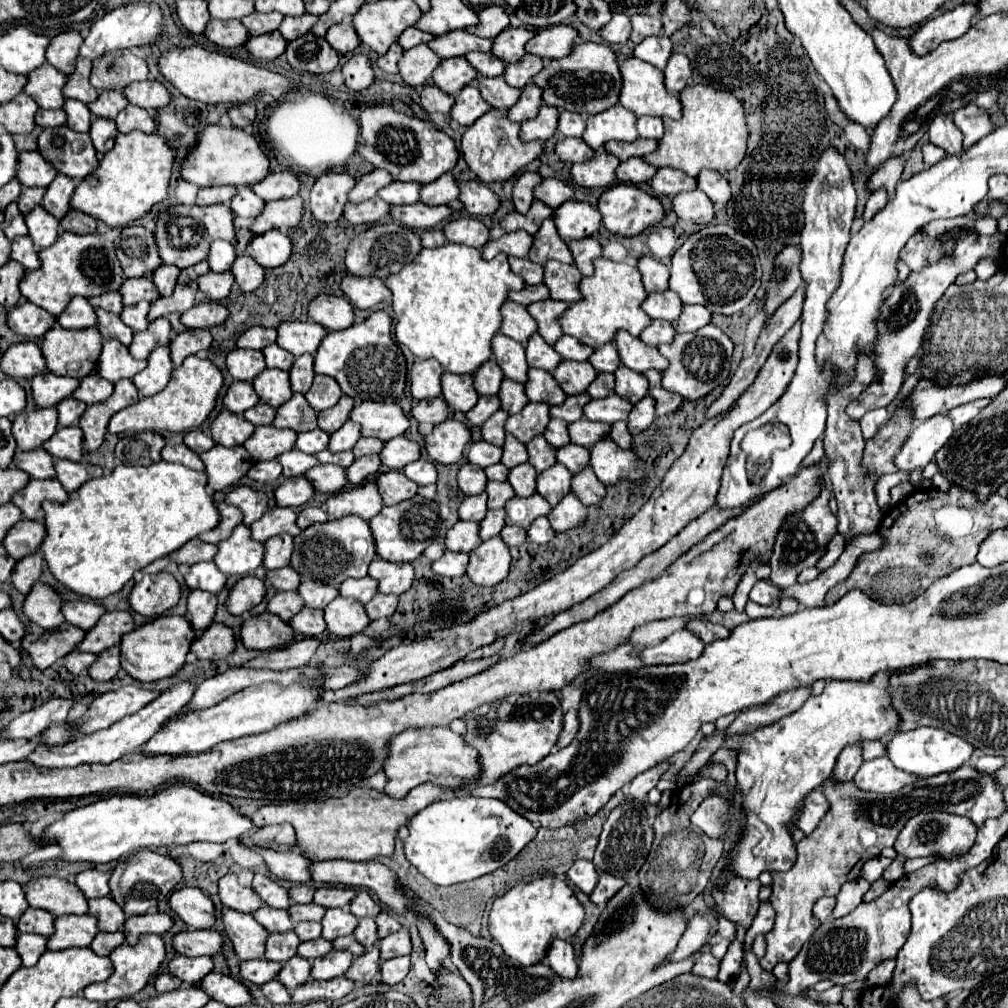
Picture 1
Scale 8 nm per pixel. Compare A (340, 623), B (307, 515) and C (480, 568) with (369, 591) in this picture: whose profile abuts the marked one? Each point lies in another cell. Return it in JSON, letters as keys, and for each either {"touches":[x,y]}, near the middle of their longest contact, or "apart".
{"A":{"touches":[353,598]},"B":"apart","C":"apart"}

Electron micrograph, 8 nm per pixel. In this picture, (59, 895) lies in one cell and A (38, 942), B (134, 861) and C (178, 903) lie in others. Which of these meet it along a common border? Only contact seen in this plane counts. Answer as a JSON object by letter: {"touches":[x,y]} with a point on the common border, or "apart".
{"A":"apart","B":"apart","C":"apart"}

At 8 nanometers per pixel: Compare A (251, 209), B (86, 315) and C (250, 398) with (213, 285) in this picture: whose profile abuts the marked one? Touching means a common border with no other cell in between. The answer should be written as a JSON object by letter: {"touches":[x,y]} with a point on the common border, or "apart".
{"A":"apart","B":"apart","C":"apart"}

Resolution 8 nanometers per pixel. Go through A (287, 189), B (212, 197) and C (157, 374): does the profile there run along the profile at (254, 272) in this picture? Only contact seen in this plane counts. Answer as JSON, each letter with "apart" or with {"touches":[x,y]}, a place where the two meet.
{"A":"apart","B":"apart","C":"apart"}

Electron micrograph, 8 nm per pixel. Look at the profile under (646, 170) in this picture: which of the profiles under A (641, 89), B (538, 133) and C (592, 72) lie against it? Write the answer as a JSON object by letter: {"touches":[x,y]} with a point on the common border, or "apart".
{"A":"apart","B":"apart","C":"apart"}

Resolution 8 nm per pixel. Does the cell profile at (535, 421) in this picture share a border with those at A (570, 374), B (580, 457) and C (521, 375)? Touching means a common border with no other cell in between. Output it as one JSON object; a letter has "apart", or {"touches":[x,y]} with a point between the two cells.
{"A":"apart","B":"apart","C":"apart"}

